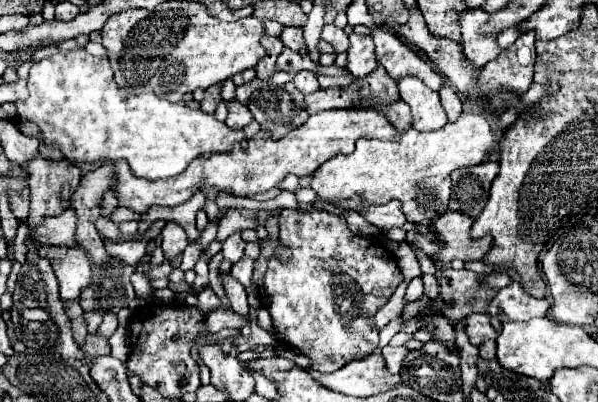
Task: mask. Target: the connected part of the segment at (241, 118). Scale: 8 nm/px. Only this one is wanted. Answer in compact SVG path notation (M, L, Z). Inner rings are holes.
M229 100L229 102L227 102L227 110L229 110L229 116L227 116L225 124L227 124L229 128L233 128L233 130L245 128L245 126L253 120L251 112L247 110L247 106L239 104L237 100Z

